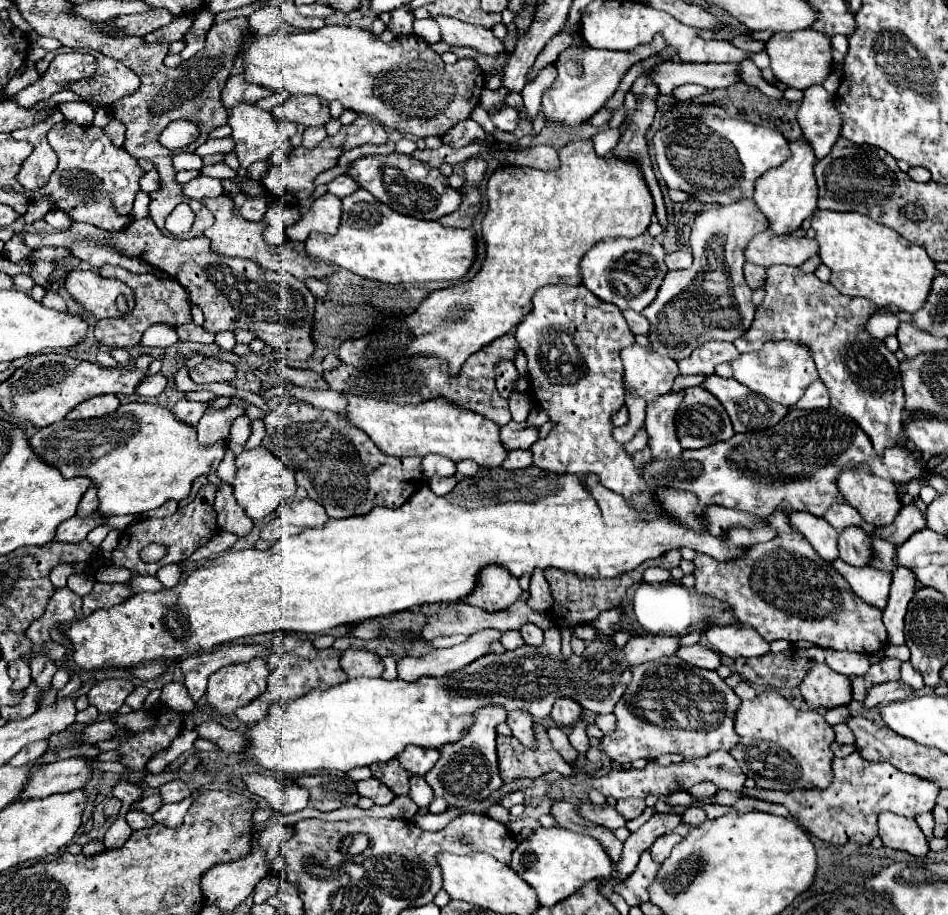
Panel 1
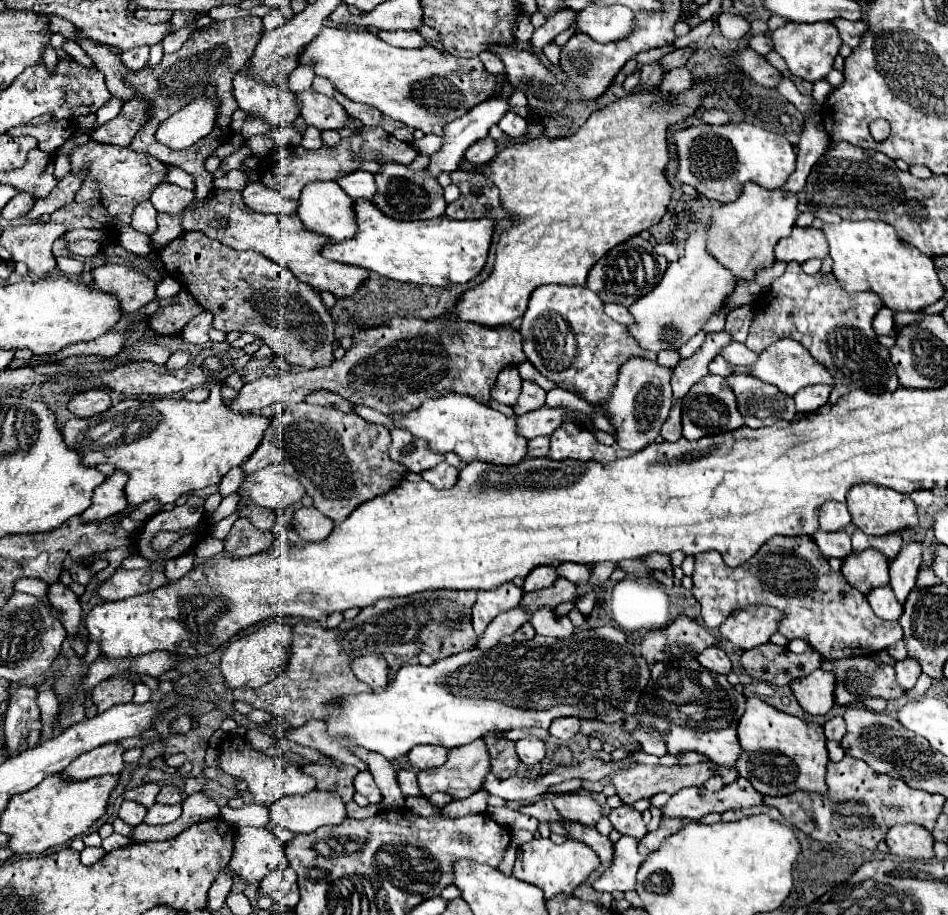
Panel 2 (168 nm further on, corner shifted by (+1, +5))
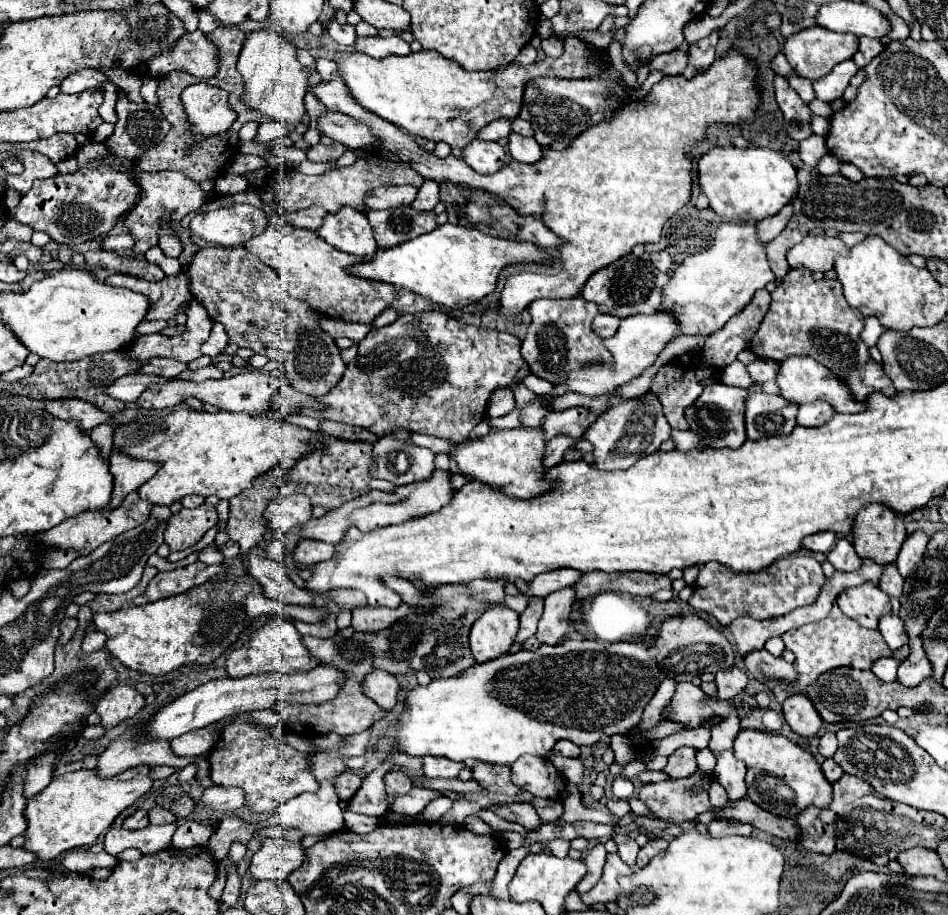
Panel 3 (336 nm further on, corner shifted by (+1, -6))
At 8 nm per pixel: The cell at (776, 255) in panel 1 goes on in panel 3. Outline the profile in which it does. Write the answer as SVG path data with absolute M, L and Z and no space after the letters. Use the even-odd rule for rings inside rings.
M817 235L805 237L799 245L795 245L787 253L787 261L793 269L811 269L811 271L829 271L833 269L833 261L837 255L847 255L849 247L839 237Z

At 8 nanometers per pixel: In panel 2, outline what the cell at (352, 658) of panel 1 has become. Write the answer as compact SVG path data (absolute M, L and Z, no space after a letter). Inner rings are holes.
M369 654L369 656L359 656L359 658L351 660L353 674L361 682L369 684L373 690L381 690L387 684L387 680L389 680L387 668L389 666L381 654Z

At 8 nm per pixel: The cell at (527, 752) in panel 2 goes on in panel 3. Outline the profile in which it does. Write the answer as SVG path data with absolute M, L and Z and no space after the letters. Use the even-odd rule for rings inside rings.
M519 757L511 765L511 781L535 797L561 801L567 797L567 787L559 771L553 767L549 759L543 757Z

